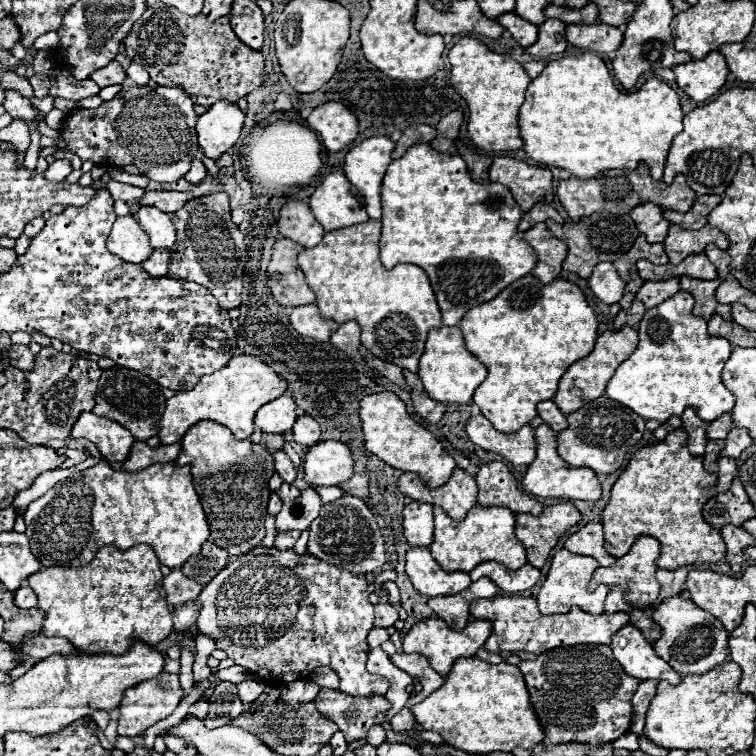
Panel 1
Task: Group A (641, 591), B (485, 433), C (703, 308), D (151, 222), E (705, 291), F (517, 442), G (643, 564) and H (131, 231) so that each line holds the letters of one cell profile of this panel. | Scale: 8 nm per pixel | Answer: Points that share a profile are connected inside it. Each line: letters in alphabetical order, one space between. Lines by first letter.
A G
B F
C E
D
H

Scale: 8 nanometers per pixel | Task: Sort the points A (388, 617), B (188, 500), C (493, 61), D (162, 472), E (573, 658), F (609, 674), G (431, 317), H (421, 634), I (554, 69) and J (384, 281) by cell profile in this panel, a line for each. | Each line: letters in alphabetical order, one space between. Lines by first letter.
A
B D
C
E F
G J
H
I

